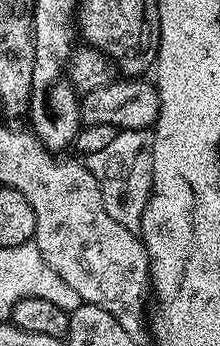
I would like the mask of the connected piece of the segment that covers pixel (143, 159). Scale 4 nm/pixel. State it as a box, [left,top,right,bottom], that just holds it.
[84,130,154,233]

